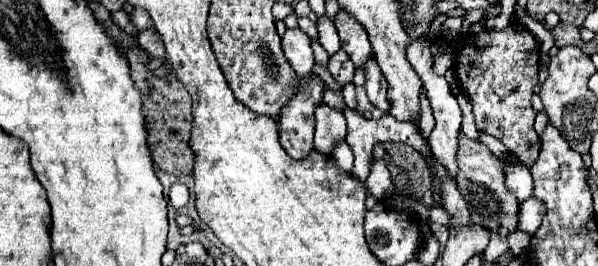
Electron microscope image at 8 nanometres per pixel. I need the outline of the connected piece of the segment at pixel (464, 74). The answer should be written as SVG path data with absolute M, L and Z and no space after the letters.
M515 22L499 30L499 34L493 34L493 30L483 30L479 34L467 32L459 40L453 66L461 92L473 106L477 130L501 140L527 168L535 164L541 150L541 142L533 130L535 112L531 108L531 96L541 64L539 60L539 44L535 36L523 24Z

